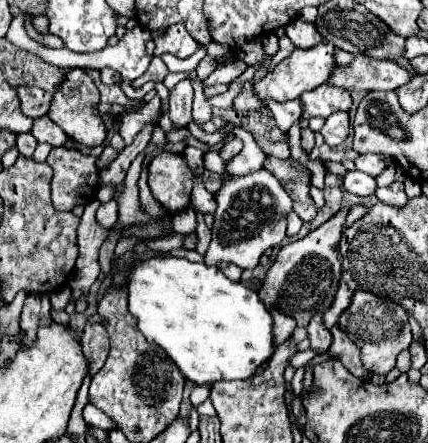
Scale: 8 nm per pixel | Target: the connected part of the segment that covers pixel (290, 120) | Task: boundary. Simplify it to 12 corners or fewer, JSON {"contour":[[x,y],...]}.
{"contour":[[300,99],[270,101],[280,131],[286,135],[300,121]]}

